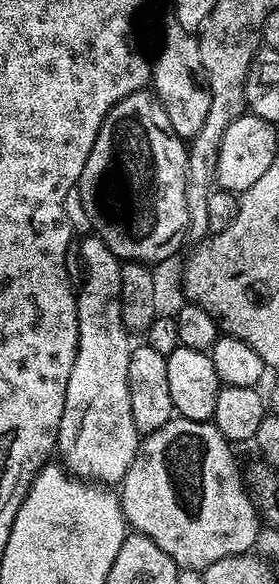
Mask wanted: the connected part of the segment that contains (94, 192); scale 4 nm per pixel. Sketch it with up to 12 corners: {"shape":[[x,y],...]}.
{"shape":[[146,89],[77,183],[94,233],[156,264],[189,238],[187,151]]}

